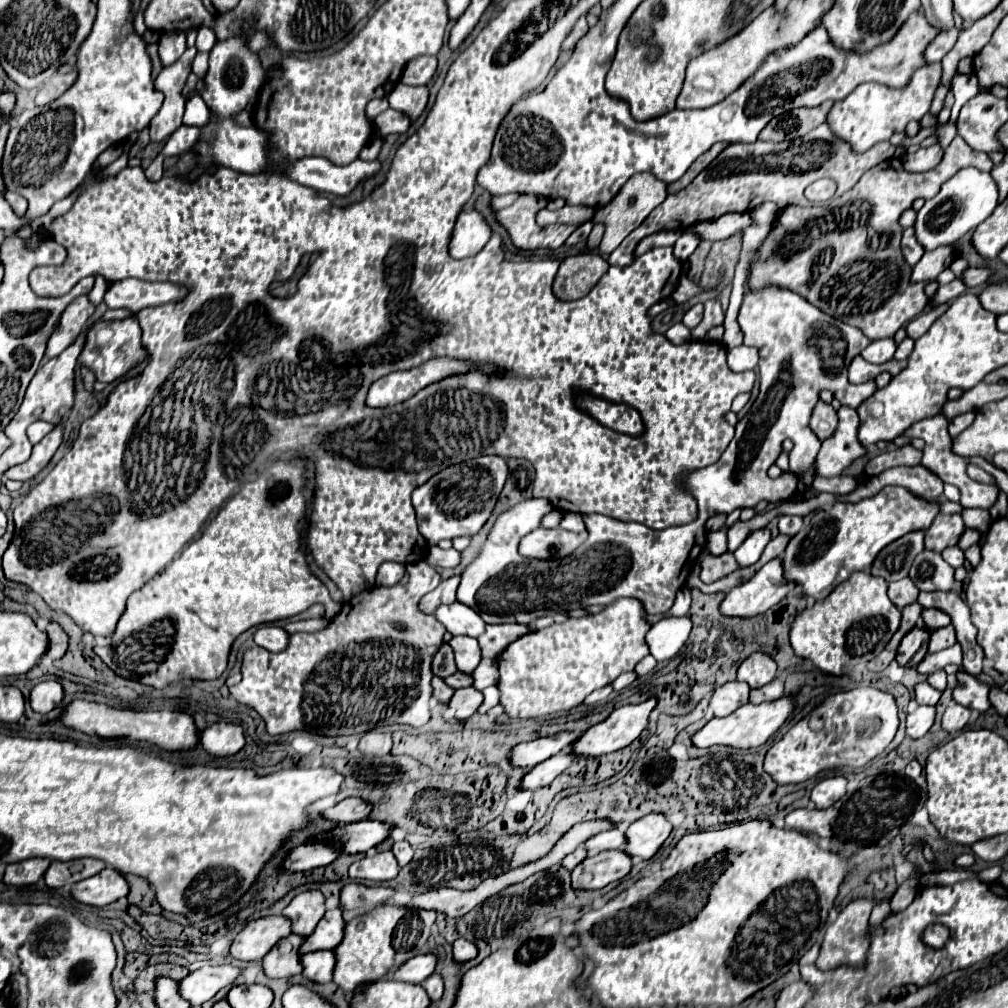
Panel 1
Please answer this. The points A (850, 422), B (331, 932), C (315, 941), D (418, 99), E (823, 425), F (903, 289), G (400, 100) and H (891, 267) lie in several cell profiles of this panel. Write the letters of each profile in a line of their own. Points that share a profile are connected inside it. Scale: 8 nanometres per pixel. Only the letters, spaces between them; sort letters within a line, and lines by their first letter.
A
B C
D G
E
F H

